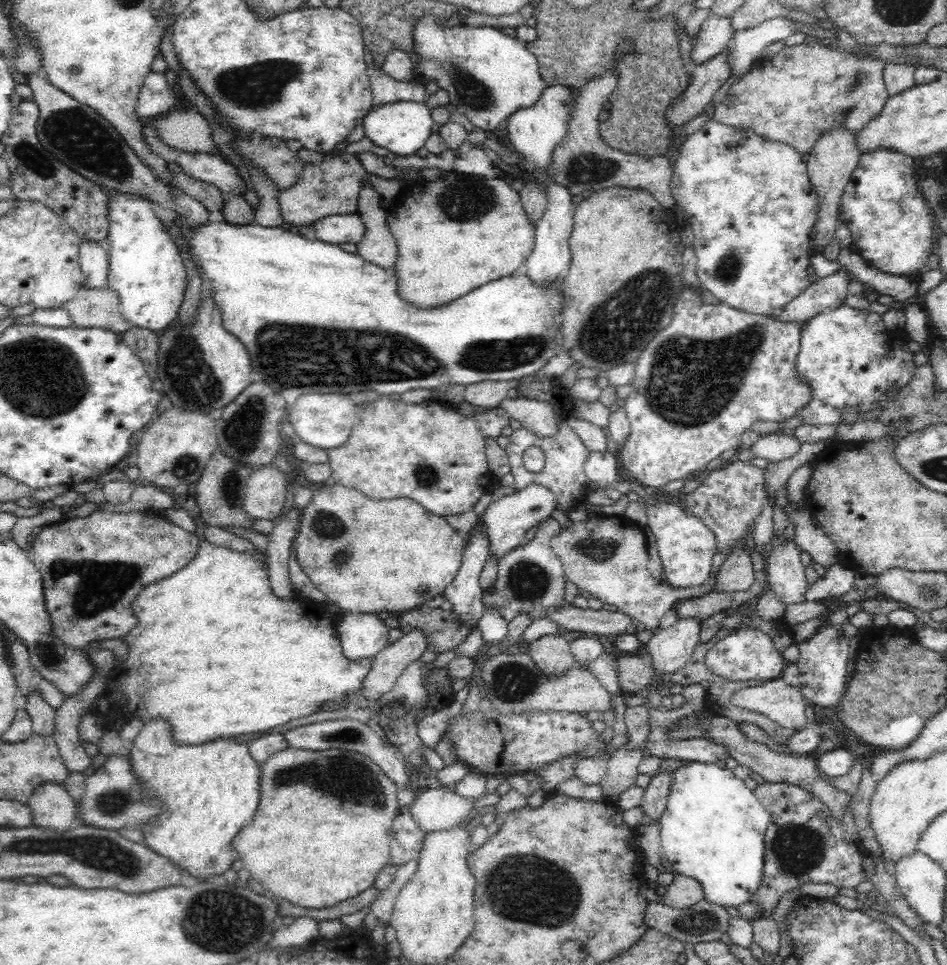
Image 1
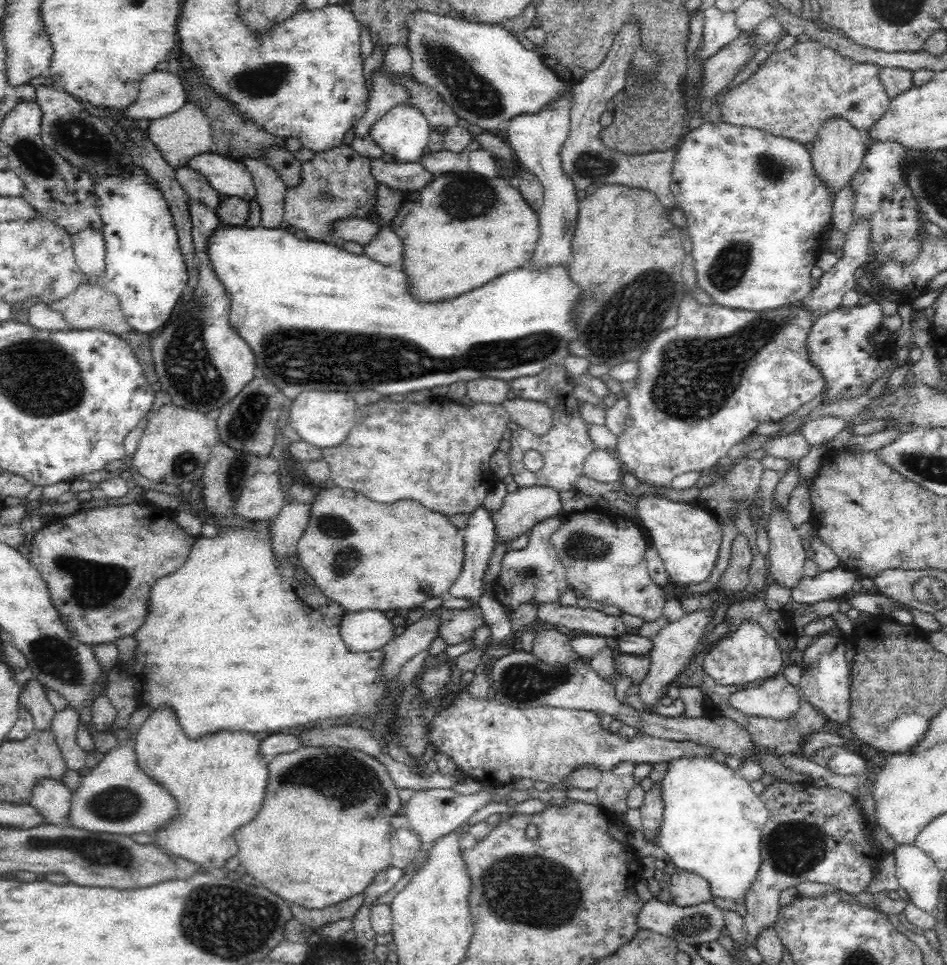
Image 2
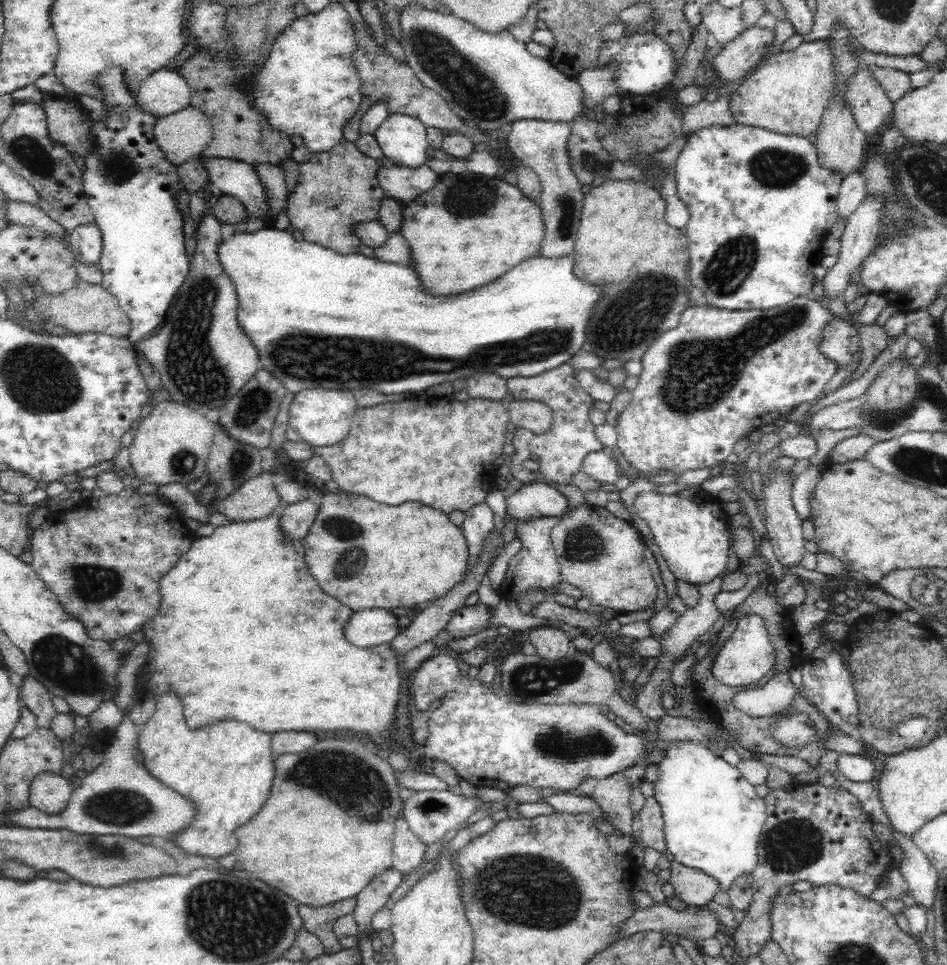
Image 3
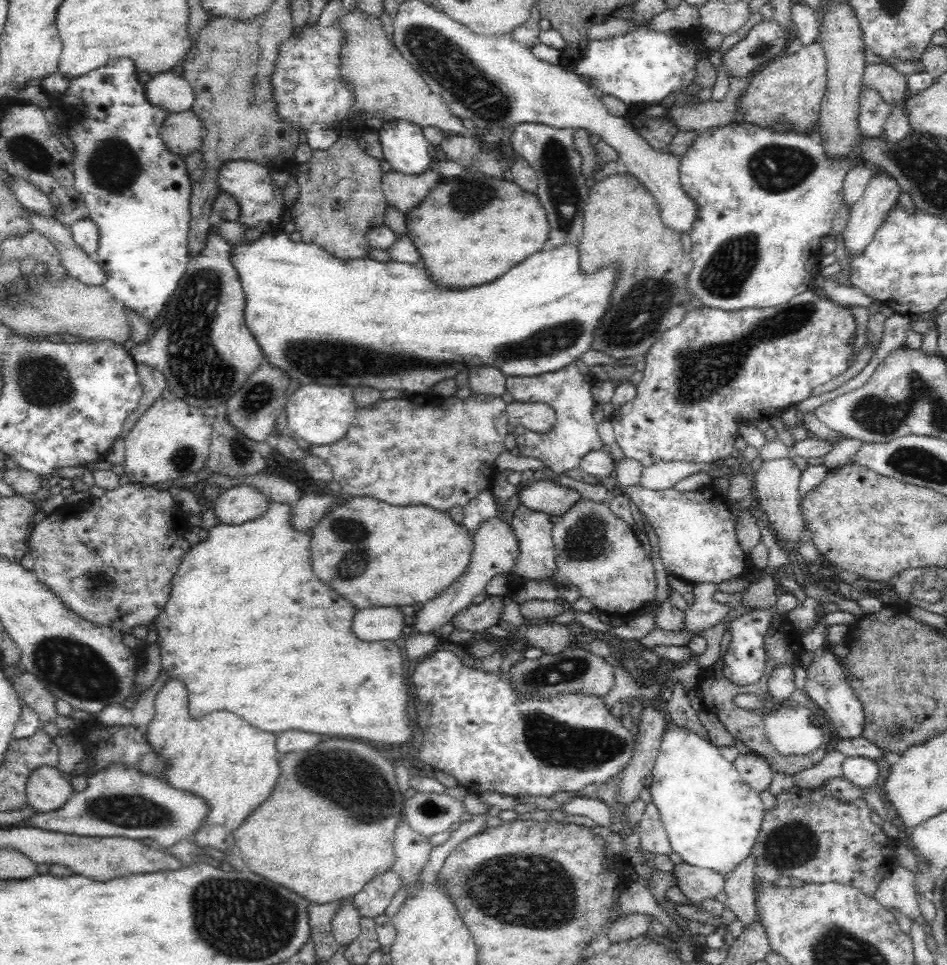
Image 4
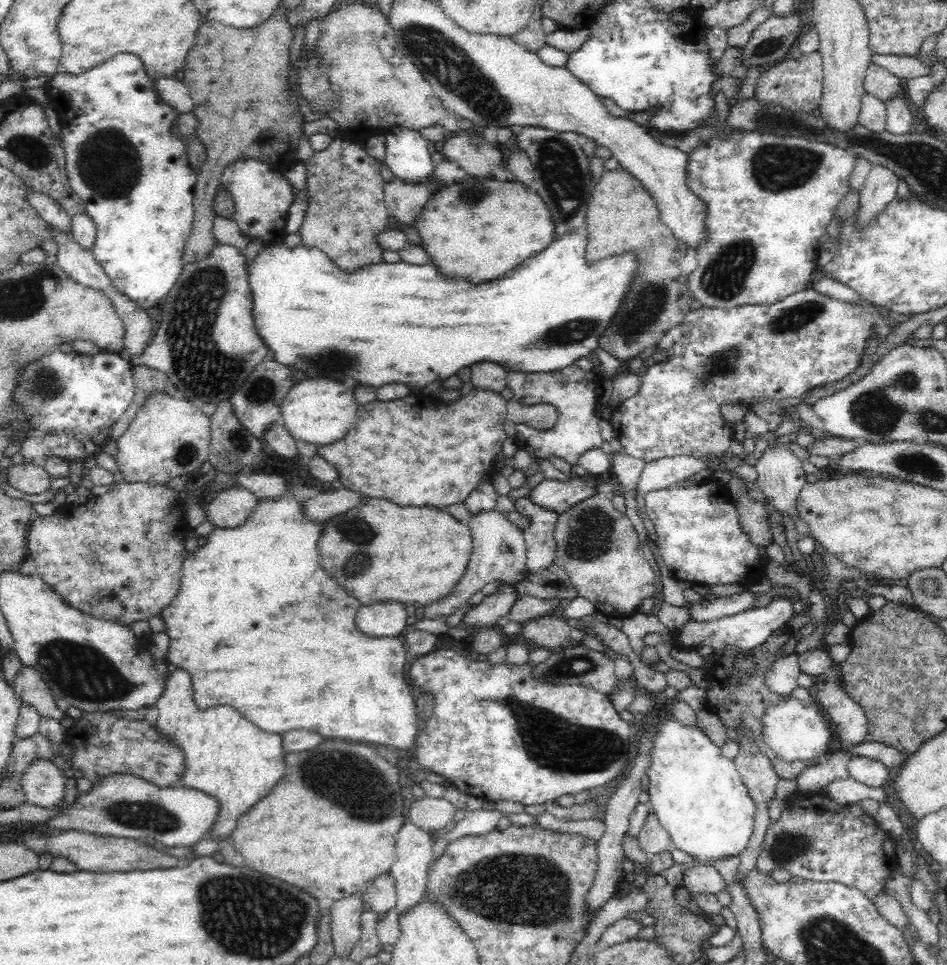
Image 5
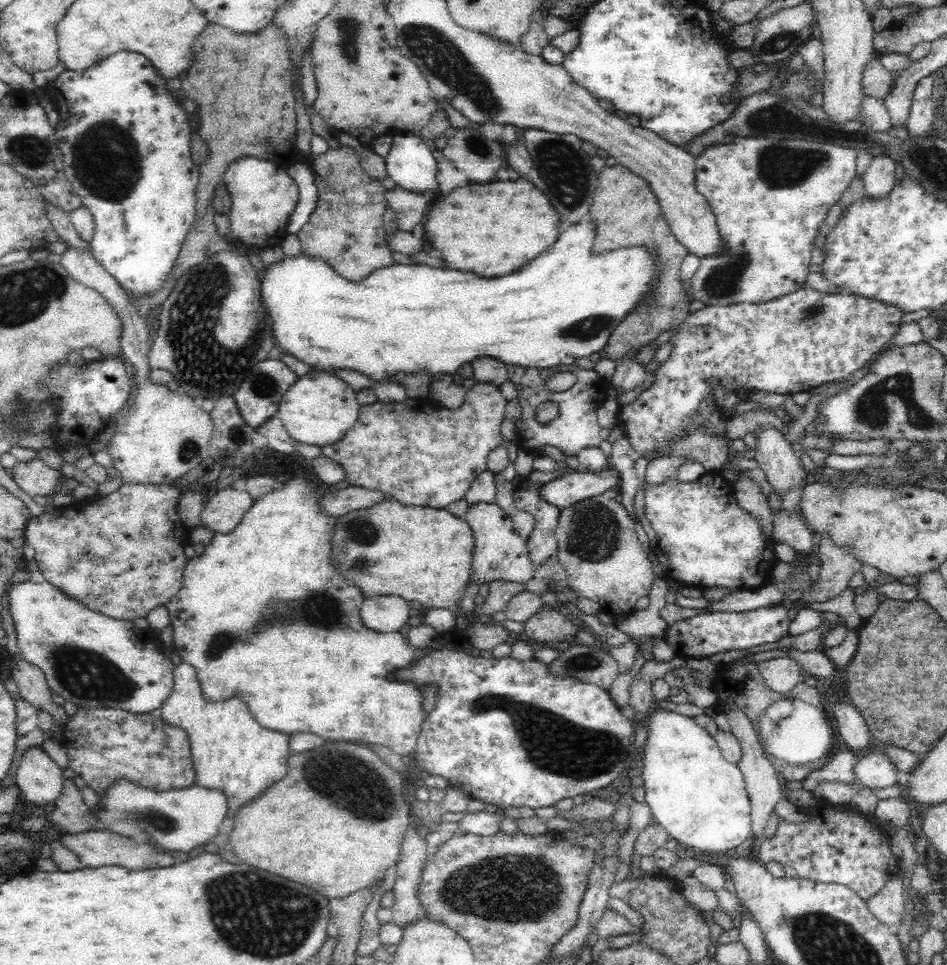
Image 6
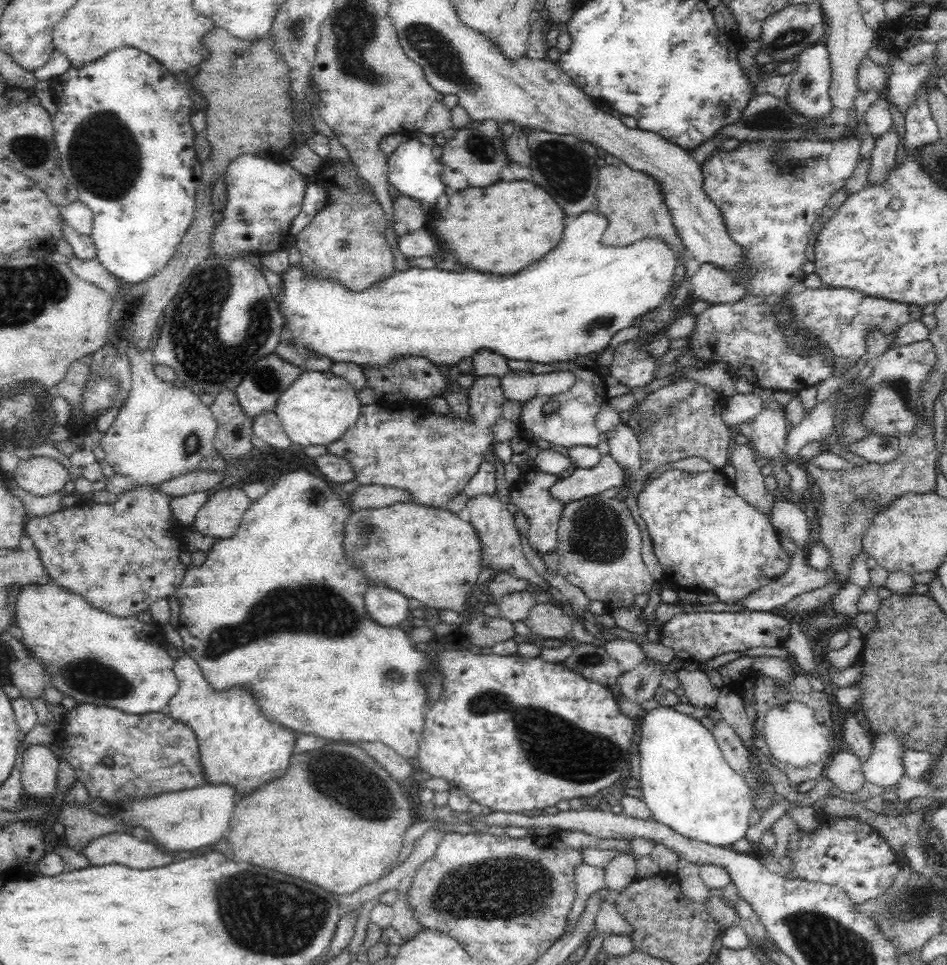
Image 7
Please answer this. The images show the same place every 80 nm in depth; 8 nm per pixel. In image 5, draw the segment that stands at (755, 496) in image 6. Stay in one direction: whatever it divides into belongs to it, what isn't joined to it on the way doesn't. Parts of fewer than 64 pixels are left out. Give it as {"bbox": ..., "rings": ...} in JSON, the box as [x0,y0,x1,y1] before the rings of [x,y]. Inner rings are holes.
{"bbox":[736,495,773,547],"rings":[[[748,495],[740,497],[736,510],[739,512],[739,522],[742,529],[751,538],[756,547],[766,547],[773,542],[773,534],[769,528],[769,512],[762,501],[754,501]]]}

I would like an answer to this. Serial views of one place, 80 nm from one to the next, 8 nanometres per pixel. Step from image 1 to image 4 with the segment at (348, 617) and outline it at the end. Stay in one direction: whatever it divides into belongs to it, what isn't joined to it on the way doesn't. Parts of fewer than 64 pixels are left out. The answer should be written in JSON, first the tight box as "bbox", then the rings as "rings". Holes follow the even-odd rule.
{"bbox":[350,605,405,641],"rings":[[[394,605],[360,609],[350,628],[361,641],[396,640],[405,628],[404,615]]]}

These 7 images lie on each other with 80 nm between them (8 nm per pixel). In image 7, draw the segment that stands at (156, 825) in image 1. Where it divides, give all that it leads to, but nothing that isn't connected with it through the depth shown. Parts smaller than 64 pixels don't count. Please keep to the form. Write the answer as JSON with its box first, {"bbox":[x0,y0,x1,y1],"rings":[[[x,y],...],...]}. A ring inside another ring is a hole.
{"bbox":[166,654,295,803],"rings":[[[185,654],[176,659],[173,671],[176,679],[179,680],[179,687],[171,700],[168,700],[166,710],[168,716],[188,725],[195,732],[196,741],[199,741],[200,762],[202,762],[203,773],[207,778],[206,783],[231,785],[232,788],[235,788],[236,803],[261,785],[284,776],[295,748],[295,733],[266,720],[248,690],[236,686],[230,690],[214,692],[204,679],[199,664],[192,660],[191,656]]]}

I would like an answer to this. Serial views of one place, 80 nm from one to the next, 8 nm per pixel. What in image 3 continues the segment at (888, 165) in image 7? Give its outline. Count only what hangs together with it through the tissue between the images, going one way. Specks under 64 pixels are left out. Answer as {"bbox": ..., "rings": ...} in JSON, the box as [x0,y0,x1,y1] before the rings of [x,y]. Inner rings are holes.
{"bbox":[820,197,884,311],"rings":[[[884,197],[877,199],[868,199],[862,201],[860,206],[847,218],[845,231],[841,237],[841,249],[839,250],[838,262],[827,270],[827,274],[821,280],[824,286],[823,294],[827,299],[820,302],[824,309],[830,311],[827,300],[842,298],[843,293],[848,286],[855,281],[855,274],[860,269],[860,264],[864,264],[864,260],[872,252],[872,245],[876,244],[876,239],[880,233],[880,212],[882,212],[882,202]]]}

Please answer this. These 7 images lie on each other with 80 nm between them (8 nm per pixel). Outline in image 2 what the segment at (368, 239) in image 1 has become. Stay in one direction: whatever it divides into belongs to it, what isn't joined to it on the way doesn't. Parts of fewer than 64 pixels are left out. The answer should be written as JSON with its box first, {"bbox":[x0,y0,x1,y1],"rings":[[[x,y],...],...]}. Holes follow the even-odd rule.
{"bbox":[362,206,403,270],"rings":[[[372,206],[372,208],[368,210],[368,215],[365,218],[368,219],[370,223],[378,225],[378,232],[376,232],[376,236],[374,236],[370,242],[362,244],[362,254],[371,260],[378,261],[379,264],[402,270],[403,254],[400,237],[394,233],[390,225],[382,220],[378,211],[375,210],[375,206]]]}

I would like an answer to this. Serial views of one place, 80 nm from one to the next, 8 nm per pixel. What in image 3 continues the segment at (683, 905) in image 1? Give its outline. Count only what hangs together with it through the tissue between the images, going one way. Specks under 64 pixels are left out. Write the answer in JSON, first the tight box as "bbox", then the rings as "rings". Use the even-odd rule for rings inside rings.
{"bbox":[669,860,720,906],"rings":[[[675,860],[669,863],[672,872],[670,883],[674,887],[674,896],[685,902],[686,906],[705,906],[720,891],[718,882],[706,873],[688,868]]]}

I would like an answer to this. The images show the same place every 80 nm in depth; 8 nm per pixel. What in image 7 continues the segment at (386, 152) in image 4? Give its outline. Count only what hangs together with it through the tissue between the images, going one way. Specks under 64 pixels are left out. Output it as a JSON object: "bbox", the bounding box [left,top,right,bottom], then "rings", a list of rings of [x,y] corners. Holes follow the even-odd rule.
{"bbox":[387,135,444,208],"rings":[[[407,135],[406,139],[396,146],[396,150],[387,156],[387,167],[389,184],[396,186],[404,196],[424,204],[426,208],[434,206],[436,198],[444,194],[444,183],[440,179],[444,164],[436,158],[428,145],[414,139],[414,135]]]}

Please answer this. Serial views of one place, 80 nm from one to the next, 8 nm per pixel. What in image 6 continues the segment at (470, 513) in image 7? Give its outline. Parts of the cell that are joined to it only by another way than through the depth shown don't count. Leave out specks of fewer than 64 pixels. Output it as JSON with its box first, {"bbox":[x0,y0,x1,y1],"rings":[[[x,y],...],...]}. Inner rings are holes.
{"bbox":[464,503,535,588],"rings":[[[478,503],[469,507],[464,518],[471,528],[475,538],[475,548],[472,552],[472,567],[466,588],[473,584],[480,586],[495,580],[528,582],[534,576],[535,568],[527,553],[527,544],[514,531],[512,519],[496,503]]]}

